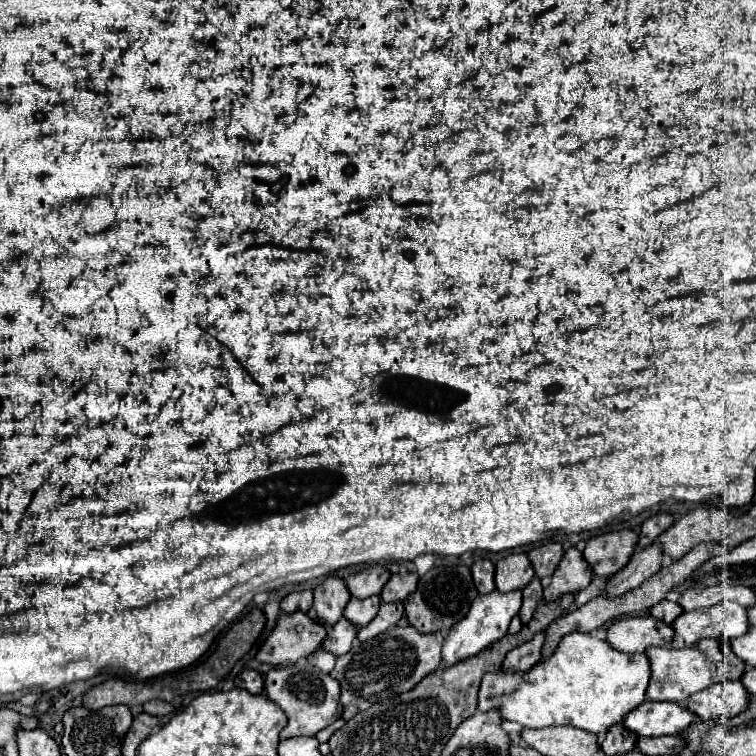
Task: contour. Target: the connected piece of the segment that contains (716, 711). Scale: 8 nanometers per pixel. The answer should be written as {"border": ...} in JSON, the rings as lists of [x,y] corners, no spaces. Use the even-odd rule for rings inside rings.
{"border":[[[724,681],[714,683],[710,689],[702,693],[694,693],[688,699],[688,709],[696,713],[702,721],[714,719],[732,719],[748,709],[750,693],[742,685],[742,681]]]}

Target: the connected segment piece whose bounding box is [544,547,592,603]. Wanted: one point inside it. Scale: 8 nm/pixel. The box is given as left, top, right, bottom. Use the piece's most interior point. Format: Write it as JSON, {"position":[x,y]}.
{"position":[573,574]}

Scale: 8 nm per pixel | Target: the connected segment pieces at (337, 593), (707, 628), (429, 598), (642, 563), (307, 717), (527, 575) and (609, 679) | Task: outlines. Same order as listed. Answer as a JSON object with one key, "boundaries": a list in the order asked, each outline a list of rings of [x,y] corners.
{"boundaries":[[[[326,577],[324,583],[314,589],[314,603],[308,615],[324,627],[332,627],[342,617],[348,601],[350,593],[346,589],[346,583],[338,577]]],[[[722,601],[706,609],[682,613],[672,625],[676,631],[672,641],[674,649],[696,647],[696,643],[706,637],[736,639],[750,629],[746,607],[734,601]]],[[[464,565],[434,567],[426,575],[420,577],[418,589],[404,601],[406,619],[420,633],[434,633],[434,631],[448,633],[448,629],[452,629],[452,625],[456,625],[462,617],[466,617],[476,595],[478,595],[478,591],[474,589],[468,567],[464,567]]],[[[650,545],[646,549],[640,549],[632,555],[630,563],[618,571],[614,577],[608,579],[602,595],[604,597],[618,597],[634,587],[638,587],[640,583],[644,583],[648,577],[652,577],[660,565],[662,565],[662,549],[660,545]]],[[[306,659],[286,669],[268,671],[264,691],[266,691],[266,697],[274,701],[288,715],[288,725],[286,729],[282,729],[280,739],[290,739],[298,735],[314,737],[318,731],[332,725],[344,713],[340,703],[340,683],[330,675],[322,673],[318,667],[310,665]]],[[[514,553],[496,563],[496,589],[500,593],[524,589],[534,577],[534,569],[524,553]]],[[[570,633],[562,639],[562,643],[550,659],[536,663],[526,673],[486,673],[486,677],[482,677],[478,691],[478,711],[498,707],[504,719],[534,729],[542,729],[546,725],[572,725],[590,733],[606,733],[612,725],[620,723],[632,709],[644,703],[648,679],[650,659],[646,653],[622,653],[610,647],[606,641],[598,641],[586,633]]]]}

